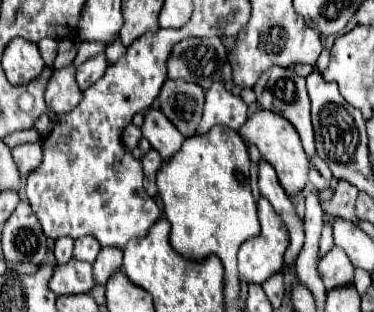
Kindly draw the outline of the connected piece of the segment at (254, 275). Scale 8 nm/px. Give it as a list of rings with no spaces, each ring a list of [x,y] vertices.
[[[260,198],[260,202],[258,202],[258,216],[260,216],[260,224],[262,224],[262,234],[252,238],[252,240],[246,240],[238,250],[240,280],[246,280],[250,284],[262,284],[264,280],[268,280],[276,272],[282,272],[284,252],[286,252],[288,242],[290,242],[286,224],[280,220],[280,216],[276,216],[272,204],[268,204],[268,200],[264,200],[264,198]]]

